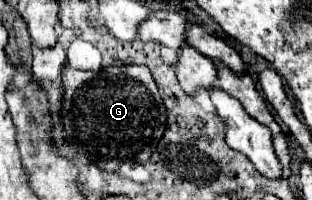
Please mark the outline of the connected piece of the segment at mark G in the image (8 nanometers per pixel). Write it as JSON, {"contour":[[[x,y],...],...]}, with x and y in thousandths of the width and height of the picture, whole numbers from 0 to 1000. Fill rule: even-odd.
{"contour":[[[215,315],[196,375],[202,375],[202,505],[189,575],[208,645],[208,705],[240,765],[253,765],[279,805],[311,815],[317,845],[356,865],[394,865],[394,825],[433,835],[484,795],[535,635],[535,535],[522,525],[503,415],[465,325],[343,335],[304,365],[304,355],[247,355]]]}

